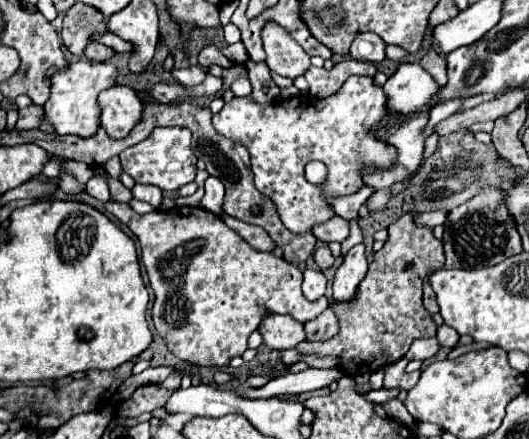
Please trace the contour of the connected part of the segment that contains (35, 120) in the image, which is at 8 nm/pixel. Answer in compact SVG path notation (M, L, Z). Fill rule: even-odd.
M29 105L25 109L19 109L19 121L17 121L17 131L29 131L37 129L43 119L43 107L41 105Z

